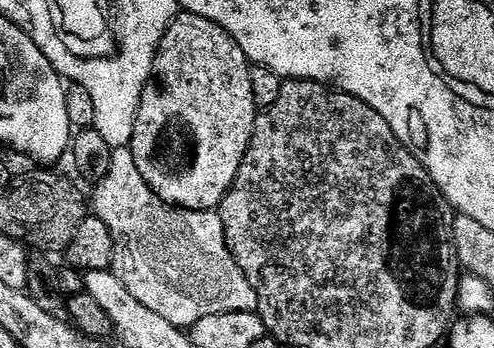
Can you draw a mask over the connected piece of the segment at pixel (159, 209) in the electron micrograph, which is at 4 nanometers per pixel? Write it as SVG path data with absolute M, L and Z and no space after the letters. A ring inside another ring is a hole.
M131 147L117 148L111 155L112 157L108 160L108 169L106 169L105 172L103 169L102 175L95 185L95 187L97 186L96 193L90 196L90 204L91 207L92 204L96 207L93 208L94 215L107 226L112 235L113 250L110 271L120 279L122 286L126 286L126 290L130 290L130 294L134 298L138 298L138 302L142 302L142 306L146 306L146 310L154 310L154 314L159 314L161 318L166 318L166 322L170 322L175 328L181 330L191 330L195 324L202 322L202 318L210 318L210 314L256 312L258 294L254 294L254 286L250 286L246 274L242 274L238 262L232 257L232 252L228 249L228 243L224 237L224 227L222 226L222 218L220 217L219 211L195 212L194 210L186 210L185 208L174 208L171 204L164 204L152 193L150 188L146 186L144 179L138 174L138 166L134 166Z

